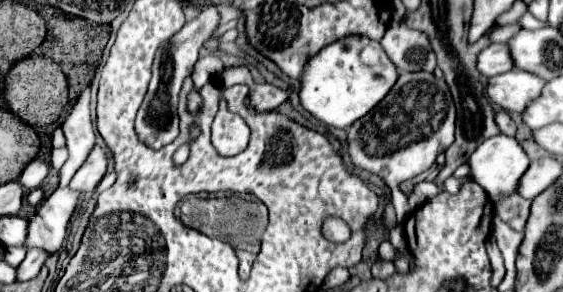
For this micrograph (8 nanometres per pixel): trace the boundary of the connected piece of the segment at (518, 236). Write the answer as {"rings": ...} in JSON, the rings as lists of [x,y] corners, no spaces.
{"rings":[[[495,217],[493,219],[493,235],[503,253],[507,273],[515,273],[515,257],[517,257],[517,249],[521,245],[521,241],[523,241],[523,233],[515,231],[507,223],[503,223],[499,217]]]}

